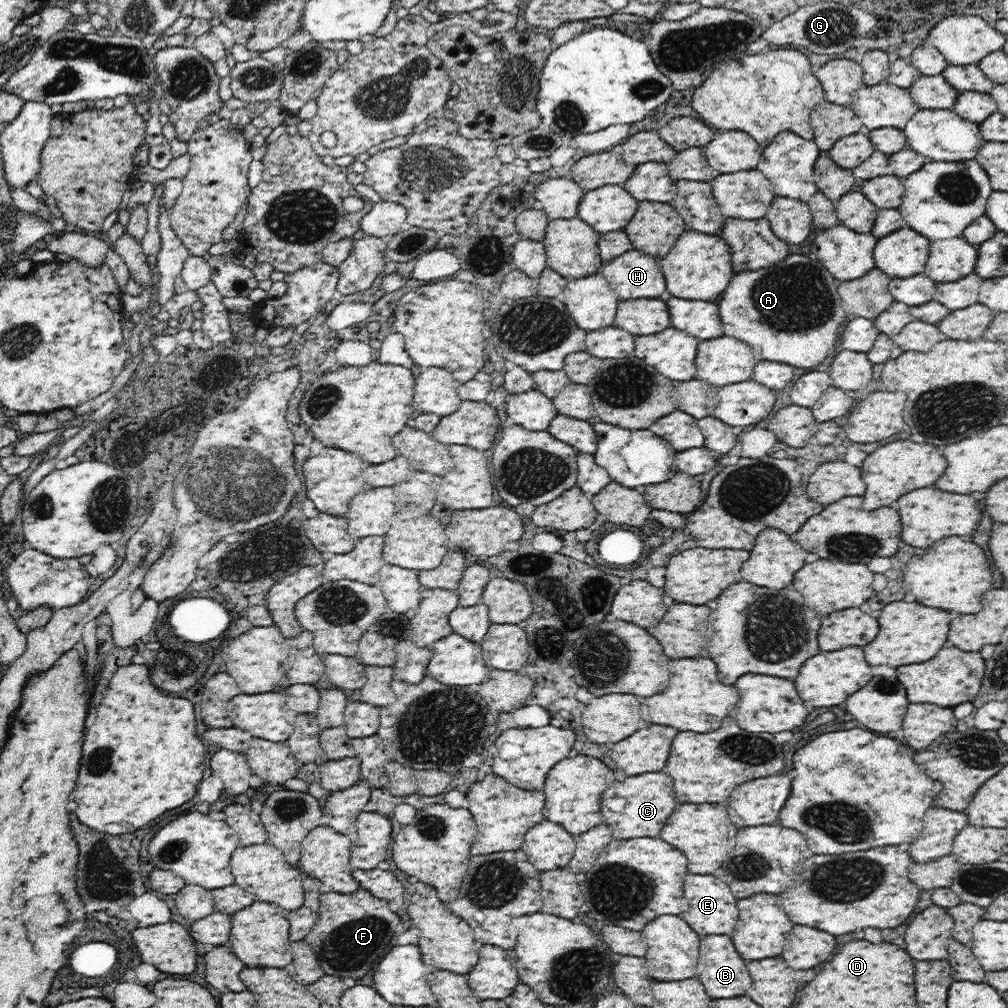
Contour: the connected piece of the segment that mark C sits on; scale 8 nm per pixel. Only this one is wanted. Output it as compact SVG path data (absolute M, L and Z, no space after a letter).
M645 772L638 776L628 776L622 782L614 782L602 796L602 812L612 828L614 840L628 840L631 838L659 836L660 831L668 822L674 808L673 780L664 772Z

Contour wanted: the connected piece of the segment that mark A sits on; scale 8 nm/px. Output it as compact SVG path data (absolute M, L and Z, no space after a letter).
M792 254L770 268L736 274L716 303L726 336L750 344L762 360L778 361L806 370L813 370L833 353L842 326L849 318L842 308L836 279L818 260L800 254Z

